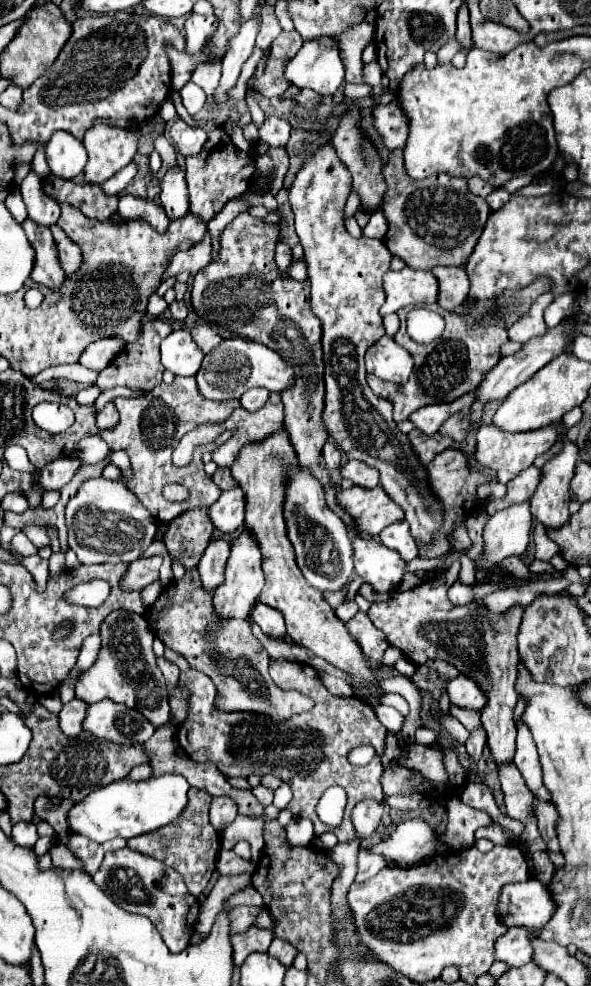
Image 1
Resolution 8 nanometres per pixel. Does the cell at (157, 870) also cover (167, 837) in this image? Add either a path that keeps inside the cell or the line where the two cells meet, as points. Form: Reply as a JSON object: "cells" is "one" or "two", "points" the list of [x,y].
{"cells":"two","points":[[127,846],[141,853],[152,855],[155,859],[160,859],[165,865],[178,871],[183,876],[189,891],[199,898]]}

